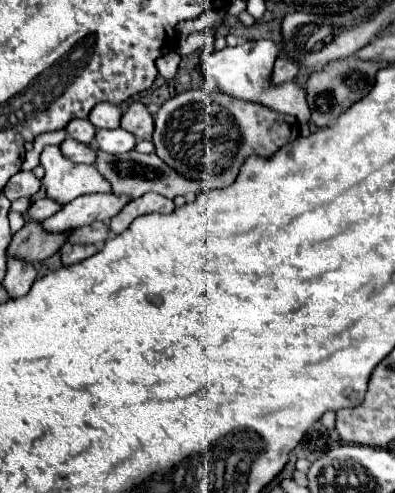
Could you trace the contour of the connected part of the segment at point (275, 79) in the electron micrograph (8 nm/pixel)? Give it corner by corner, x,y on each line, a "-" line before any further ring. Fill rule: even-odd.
281,57
275,61
275,67
273,67
273,73
271,73
271,83
279,85
279,83
285,83
285,81
291,81
295,77
295,73
299,71
299,65

